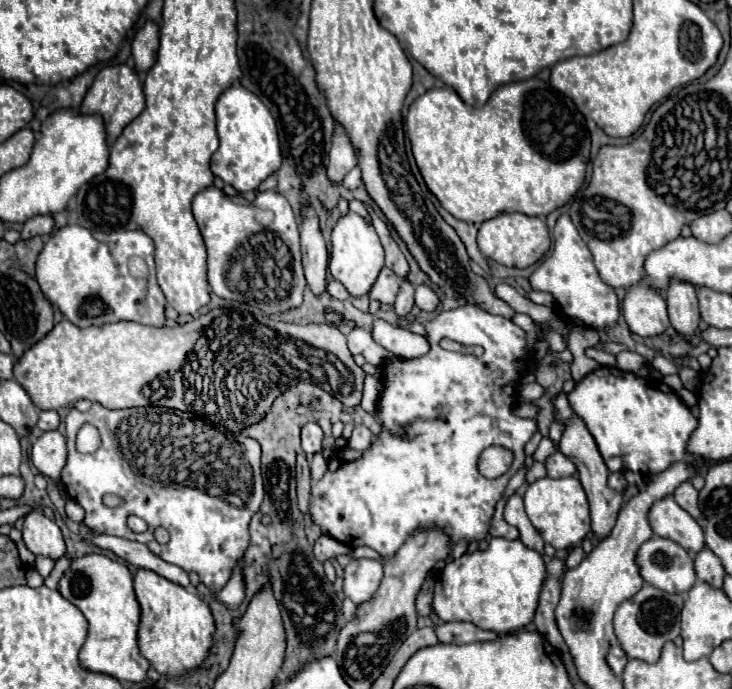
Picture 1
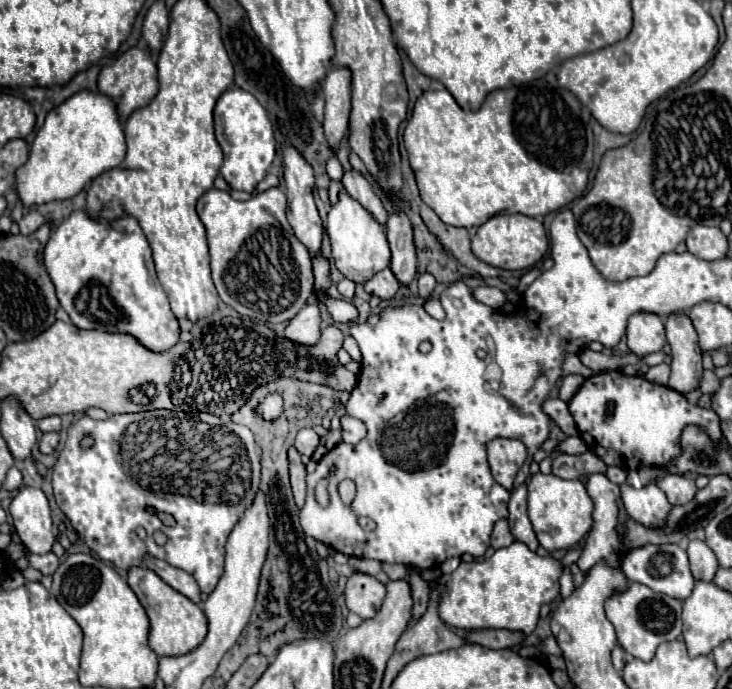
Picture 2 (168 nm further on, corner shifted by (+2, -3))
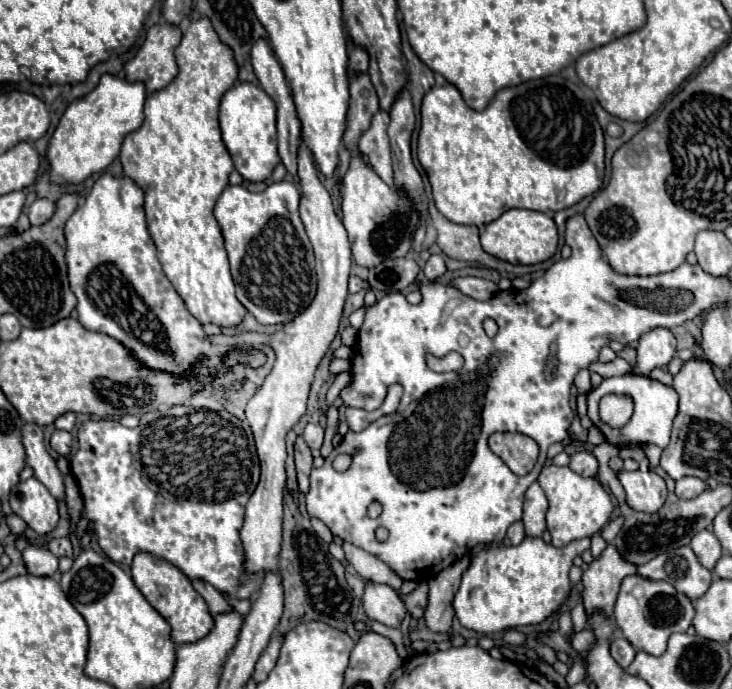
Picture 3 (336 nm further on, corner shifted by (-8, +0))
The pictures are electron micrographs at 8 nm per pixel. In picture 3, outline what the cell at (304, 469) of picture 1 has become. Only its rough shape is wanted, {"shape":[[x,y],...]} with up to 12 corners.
{"shape":[[302,437],[296,439],[294,459],[302,493],[310,489],[312,455]]}

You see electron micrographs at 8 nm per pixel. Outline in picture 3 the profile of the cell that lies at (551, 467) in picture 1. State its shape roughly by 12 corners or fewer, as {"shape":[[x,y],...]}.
{"shape":[[588,449],[570,455],[568,467],[582,477],[594,477],[598,461]]}

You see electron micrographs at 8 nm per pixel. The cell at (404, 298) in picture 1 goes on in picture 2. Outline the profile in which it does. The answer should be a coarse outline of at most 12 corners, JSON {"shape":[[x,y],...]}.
{"shape":[[390,214],[386,234],[390,268],[400,284],[416,276],[410,218]]}

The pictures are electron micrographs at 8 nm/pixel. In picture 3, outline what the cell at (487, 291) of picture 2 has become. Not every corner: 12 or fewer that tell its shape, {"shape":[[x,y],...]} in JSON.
{"shape":[[458,277],[452,285],[464,295],[488,301],[500,291],[480,277]]}

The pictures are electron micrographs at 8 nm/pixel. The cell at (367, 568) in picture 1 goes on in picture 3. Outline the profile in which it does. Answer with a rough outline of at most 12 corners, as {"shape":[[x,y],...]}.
{"shape":[[366,583],[362,605],[370,619],[400,627],[406,607],[398,591]]}

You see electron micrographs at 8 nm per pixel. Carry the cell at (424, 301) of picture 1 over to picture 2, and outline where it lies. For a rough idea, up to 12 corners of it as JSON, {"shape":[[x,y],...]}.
{"shape":[[432,274],[418,276],[418,290],[422,298],[428,298],[436,286]]}

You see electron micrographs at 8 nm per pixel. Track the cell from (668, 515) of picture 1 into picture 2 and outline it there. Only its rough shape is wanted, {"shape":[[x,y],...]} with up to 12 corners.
{"shape":[[622,484],[628,516],[662,526],[672,508],[666,494],[648,484]]}

